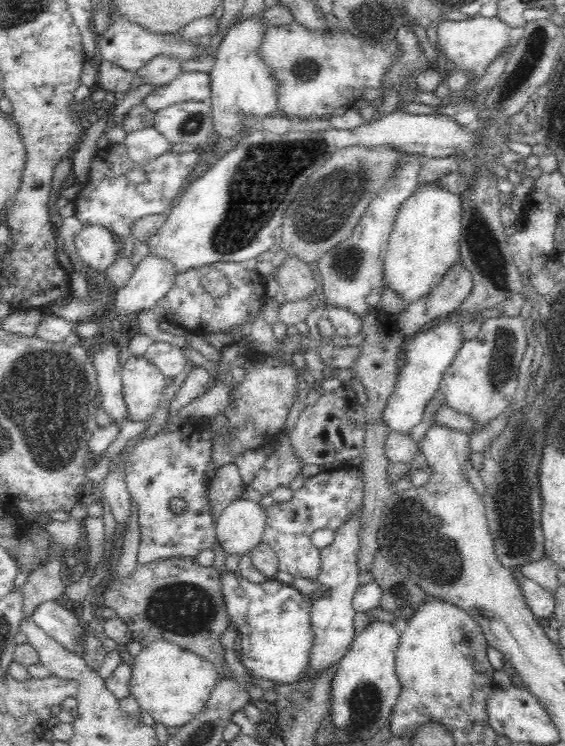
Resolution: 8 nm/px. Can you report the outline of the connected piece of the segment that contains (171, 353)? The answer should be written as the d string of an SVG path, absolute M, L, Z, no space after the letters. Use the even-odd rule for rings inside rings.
M152 342L145 353L146 361L156 366L168 379L174 380L187 364L179 347L169 342Z

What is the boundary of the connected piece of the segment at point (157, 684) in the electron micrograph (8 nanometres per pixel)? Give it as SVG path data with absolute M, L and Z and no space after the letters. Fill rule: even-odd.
M154 641L142 648L131 666L130 693L155 721L168 726L183 727L210 699L218 673L207 659L184 647L166 641Z

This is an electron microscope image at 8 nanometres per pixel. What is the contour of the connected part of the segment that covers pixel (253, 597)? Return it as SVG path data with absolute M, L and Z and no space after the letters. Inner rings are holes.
M226 566L220 571L220 578L230 622L242 639L240 659L250 674L276 684L292 684L300 680L308 668L313 645L311 602L291 584L276 579L252 583L240 572L228 571Z

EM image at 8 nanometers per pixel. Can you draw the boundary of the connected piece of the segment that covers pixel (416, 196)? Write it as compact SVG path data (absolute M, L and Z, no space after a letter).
M424 182L402 202L397 211L393 229L388 234L388 246L384 254L383 279L389 284L405 304L428 294L444 278L450 266L456 262L459 254L459 242L462 234L462 197L444 190L439 182Z

